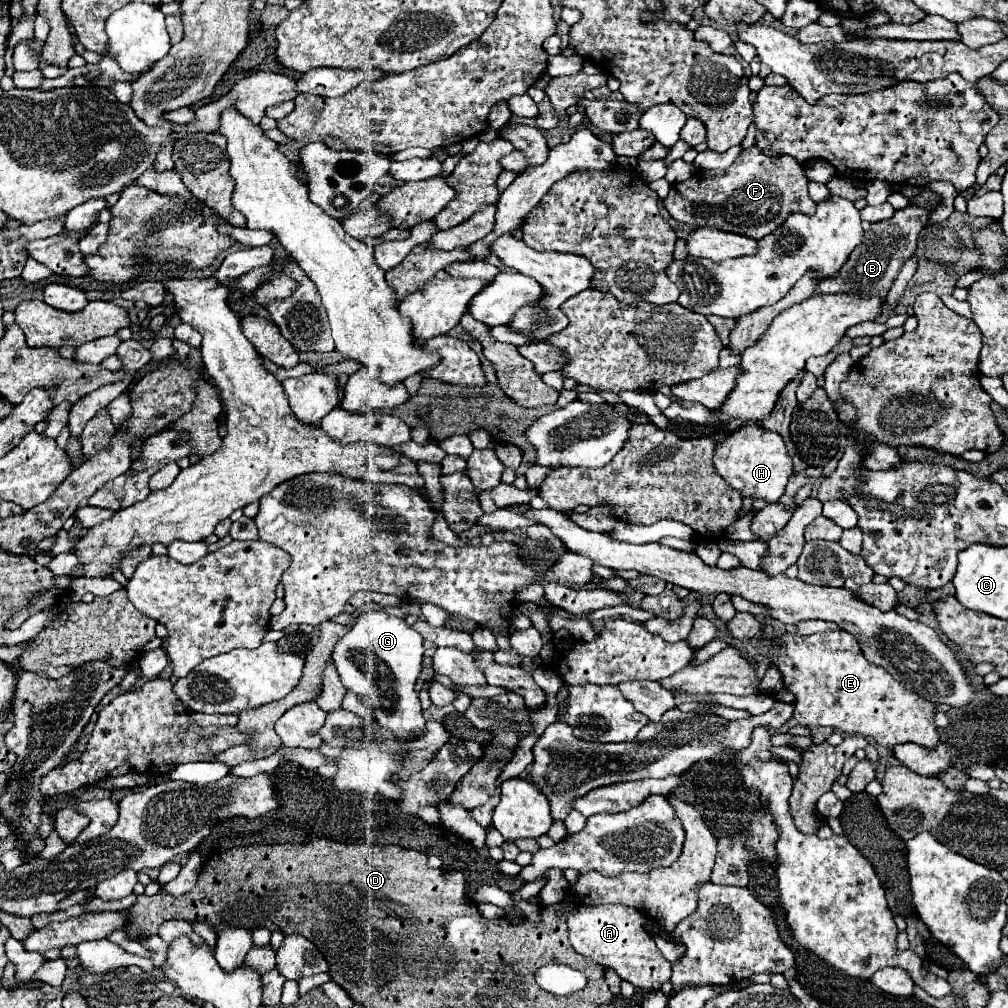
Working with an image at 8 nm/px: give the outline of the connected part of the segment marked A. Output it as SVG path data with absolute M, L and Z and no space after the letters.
M600 905L600 907L578 907L578 913L574 913L568 921L568 931L570 931L570 943L572 947L594 959L596 963L614 969L624 981L632 983L636 989L660 989L668 979L670 979L670 961L664 959L660 949L656 947L654 939L644 931L644 917L636 909L630 909L626 905Z

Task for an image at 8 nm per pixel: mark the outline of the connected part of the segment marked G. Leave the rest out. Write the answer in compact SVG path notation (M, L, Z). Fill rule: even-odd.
M382 609L362 611L332 651L332 661L342 685L356 693L372 709L378 723L392 731L400 743L414 741L426 733L426 719L422 715L418 693L414 691L422 653L422 637L406 625L404 619L388 615Z

